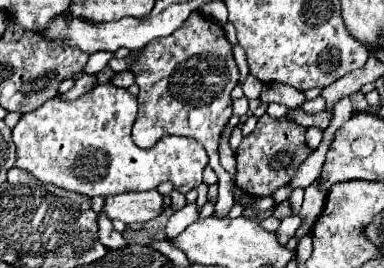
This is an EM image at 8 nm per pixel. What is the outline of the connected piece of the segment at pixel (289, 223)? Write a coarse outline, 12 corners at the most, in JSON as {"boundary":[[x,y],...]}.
{"boundary":[[286,217],[278,231],[278,243],[286,245],[296,229],[300,227],[300,217]]}

